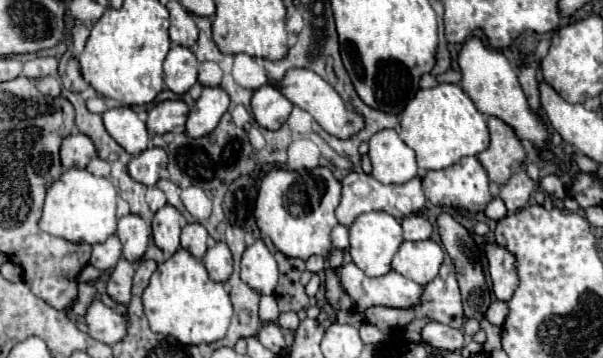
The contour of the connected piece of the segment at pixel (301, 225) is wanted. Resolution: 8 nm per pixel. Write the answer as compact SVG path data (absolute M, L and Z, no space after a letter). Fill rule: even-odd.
M272 168L260 184L254 218L262 236L268 236L276 250L288 258L308 260L314 254L328 256L330 230L338 224L334 210L340 204L340 182L328 168L314 168L310 172L294 172L286 168Z

